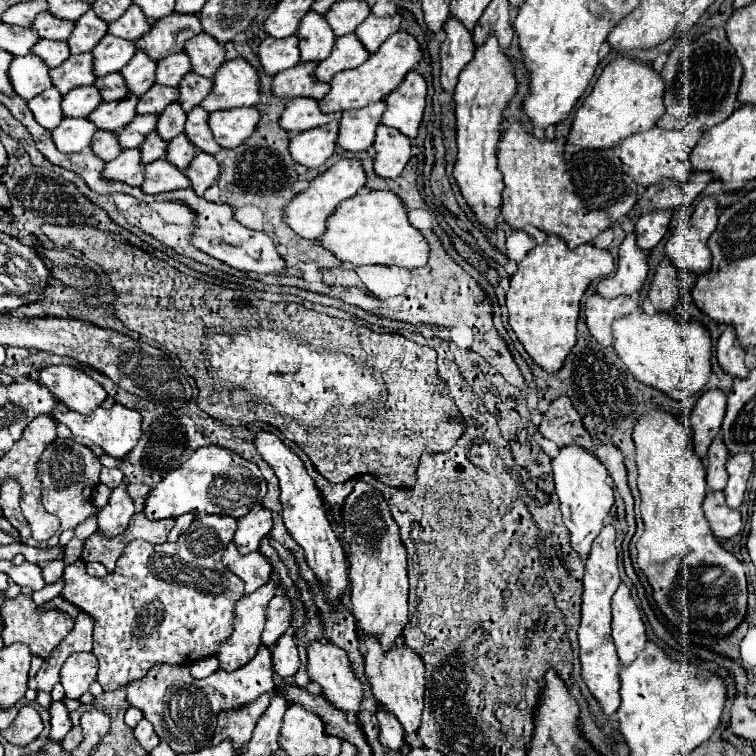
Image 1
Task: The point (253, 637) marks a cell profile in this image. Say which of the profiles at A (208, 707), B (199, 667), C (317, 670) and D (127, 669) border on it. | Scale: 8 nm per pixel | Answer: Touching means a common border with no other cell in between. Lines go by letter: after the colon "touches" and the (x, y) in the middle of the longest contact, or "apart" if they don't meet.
A: touches (243, 665)
B: touches (217, 661)
C: apart
D: touches (233, 625)

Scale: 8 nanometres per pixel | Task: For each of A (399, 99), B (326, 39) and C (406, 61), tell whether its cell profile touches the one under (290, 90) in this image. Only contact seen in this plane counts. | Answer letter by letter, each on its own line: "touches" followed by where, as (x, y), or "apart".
A: apart
B: touches (308, 61)
C: touches (326, 92)

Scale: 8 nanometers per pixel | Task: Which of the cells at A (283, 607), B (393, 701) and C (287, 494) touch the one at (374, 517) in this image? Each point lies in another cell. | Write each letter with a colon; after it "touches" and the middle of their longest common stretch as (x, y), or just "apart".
A: apart
B: touches (378, 642)
C: touches (345, 557)

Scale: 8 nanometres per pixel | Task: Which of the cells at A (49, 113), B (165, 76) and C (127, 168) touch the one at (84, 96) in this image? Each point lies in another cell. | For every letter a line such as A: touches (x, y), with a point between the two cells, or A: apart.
A: touches (61, 106)
B: apart
C: apart

